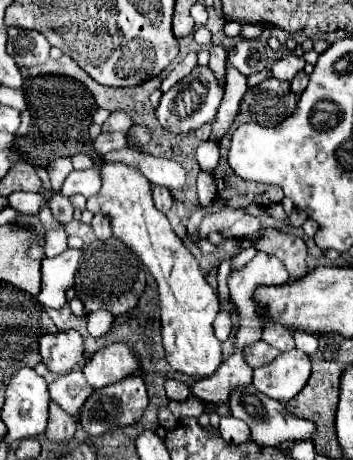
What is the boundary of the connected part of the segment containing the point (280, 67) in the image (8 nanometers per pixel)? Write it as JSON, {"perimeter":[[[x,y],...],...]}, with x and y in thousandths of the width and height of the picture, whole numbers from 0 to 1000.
{"perimeter":[[[819,117],[819,122],[785,130],[785,135],[768,143],[768,161],[773,161],[779,170],[790,170],[790,174],[824,178],[830,165],[858,152],[858,143],[864,143],[864,130],[858,130],[853,122]]]}

